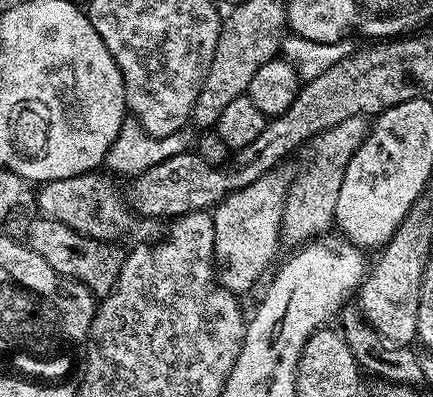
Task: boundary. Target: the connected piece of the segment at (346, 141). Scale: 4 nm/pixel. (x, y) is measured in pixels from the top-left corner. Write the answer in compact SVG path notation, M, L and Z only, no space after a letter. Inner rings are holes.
M361 116L342 120L342 124L321 134L315 134L307 143L308 163L300 175L297 173L293 177L284 205L280 241L285 247L299 248L314 238L327 235L333 229L338 208L338 188L342 188L346 166L350 164L354 152L358 152L358 148L369 133L369 119Z

